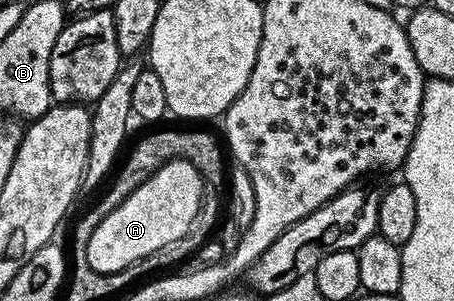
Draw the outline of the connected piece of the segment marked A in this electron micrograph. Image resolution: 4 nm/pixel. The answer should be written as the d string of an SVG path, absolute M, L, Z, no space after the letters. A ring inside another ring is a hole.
M177 158L158 168L148 180L137 186L137 190L133 190L133 194L129 194L129 198L125 198L125 202L121 202L121 206L117 206L117 210L113 210L103 219L97 230L93 230L93 238L89 238L87 247L89 266L93 266L93 270L101 274L113 274L138 265L138 260L143 260L154 252L162 253L169 246L169 242L177 242L177 238L181 238L181 234L185 234L185 230L189 230L189 226L200 219L199 207L203 204L203 188L205 189L203 177L188 160Z

